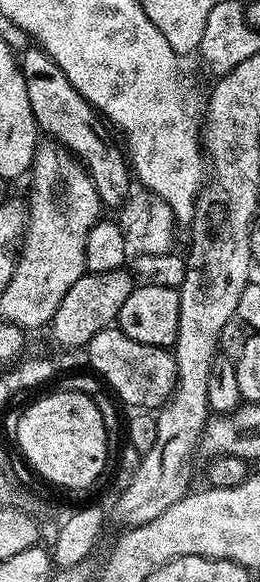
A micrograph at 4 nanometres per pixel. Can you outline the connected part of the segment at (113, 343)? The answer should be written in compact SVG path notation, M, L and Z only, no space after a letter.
M111 326L100 330L91 338L89 352L90 364L95 368L93 371L103 381L106 379L110 383L109 391L123 405L131 404L129 407L134 410L157 410L173 396L178 382L178 367L174 364L171 349L141 344L136 342L136 338L128 338L128 334L116 326Z

